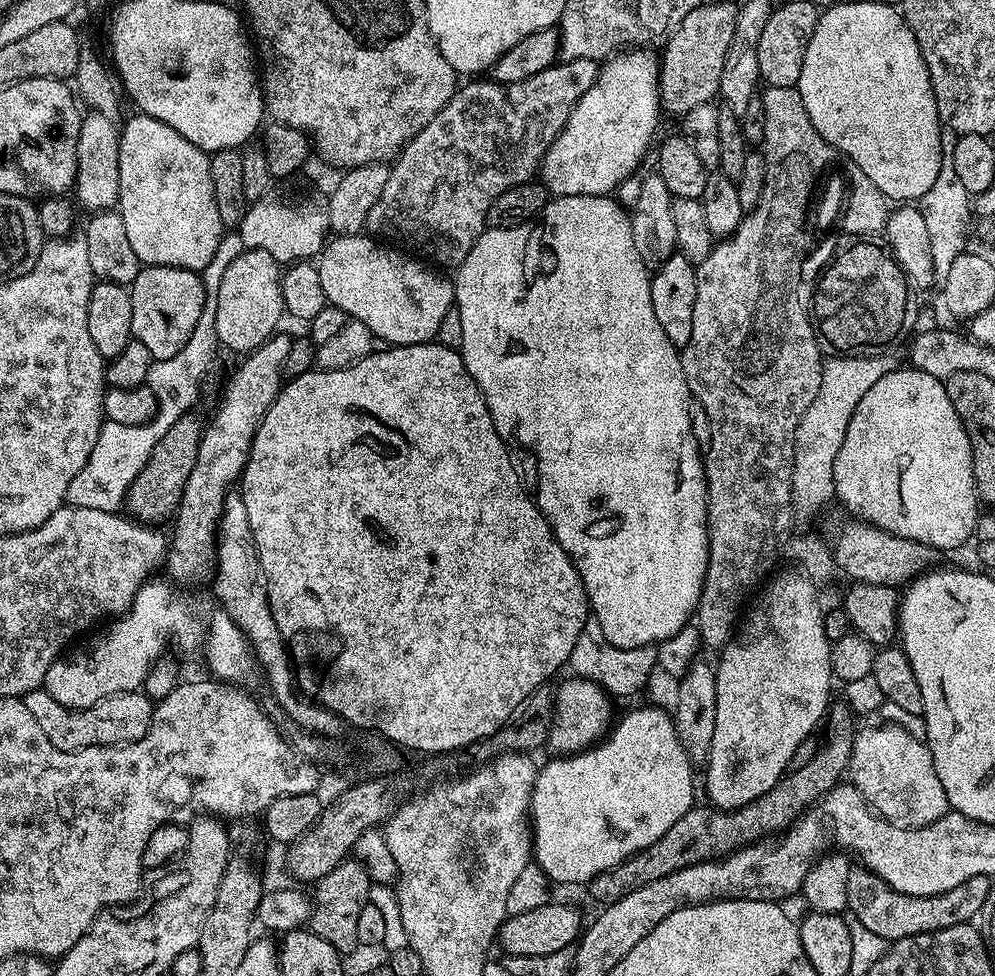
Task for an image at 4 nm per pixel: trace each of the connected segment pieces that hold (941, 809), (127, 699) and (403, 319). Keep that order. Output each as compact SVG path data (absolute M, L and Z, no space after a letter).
M879 724L853 737L848 759L848 780L855 785L869 807L888 824L899 829L920 829L947 813L949 800L934 771L933 755L927 745L903 727Z
M43 690L28 693L23 697L23 702L26 710L34 714L38 726L42 726L42 734L46 734L46 738L54 742L58 750L67 752L110 744L133 744L135 740L140 740L147 734L148 727L152 725L154 707L153 701L140 690L107 696L105 700L99 700L89 708L67 708L54 702L54 698L50 698L50 694Z
M368 234L333 235L318 257L318 267L322 290L328 303L338 306L351 319L365 324L377 341L385 340L383 343L388 346L427 344L435 341L442 318L445 318L446 312L454 306L454 284L449 277L447 280L443 276L443 271L429 266L415 255L385 246L379 239Z

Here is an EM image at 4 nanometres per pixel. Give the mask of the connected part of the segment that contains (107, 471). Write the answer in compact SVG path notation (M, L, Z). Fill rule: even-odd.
M228 230L221 236L218 242L218 250L214 258L204 267L202 279L204 282L204 305L202 306L202 318L190 334L190 342L174 354L174 358L165 360L153 360L150 366L150 374L146 385L154 392L157 398L158 411L152 420L144 425L124 426L118 422L105 419L104 426L100 430L98 442L94 442L94 450L90 450L90 458L86 458L86 466L70 482L67 503L74 508L86 510L106 510L115 512L128 499L128 491L138 478L142 466L150 458L154 446L158 446L158 438L174 426L184 416L193 411L196 399L200 396L200 383L212 364L212 355L218 349L218 341L215 332L215 311L218 310L218 290L222 281L222 274L230 266L230 262L238 258L245 250L239 231Z

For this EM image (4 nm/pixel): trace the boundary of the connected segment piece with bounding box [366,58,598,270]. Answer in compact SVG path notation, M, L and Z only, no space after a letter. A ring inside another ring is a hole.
M578 58L557 62L522 82L498 84L491 78L476 78L465 88L457 87L450 102L446 102L443 110L404 147L402 155L391 165L382 194L368 215L367 231L417 257L432 256L433 265L455 269L486 230L490 204L506 190L537 175L541 160L566 126L574 106L594 86L597 71L597 61Z

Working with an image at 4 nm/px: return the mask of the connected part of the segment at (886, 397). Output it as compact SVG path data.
M901 366L890 374L878 378L870 390L858 402L858 410L850 418L850 426L846 430L846 438L842 438L842 450L838 450L838 458L834 458L834 478L836 487L835 499L841 500L857 521L870 524L874 528L881 528L895 536L910 538L914 542L929 544L932 548L947 550L947 548L960 548L967 540L973 539L976 519L978 517L978 497L976 495L976 483L972 473L972 443L964 429L964 423L958 418L954 410L954 402L950 402L950 394L946 394L944 381L934 378L934 374L926 374L922 370L911 366Z

